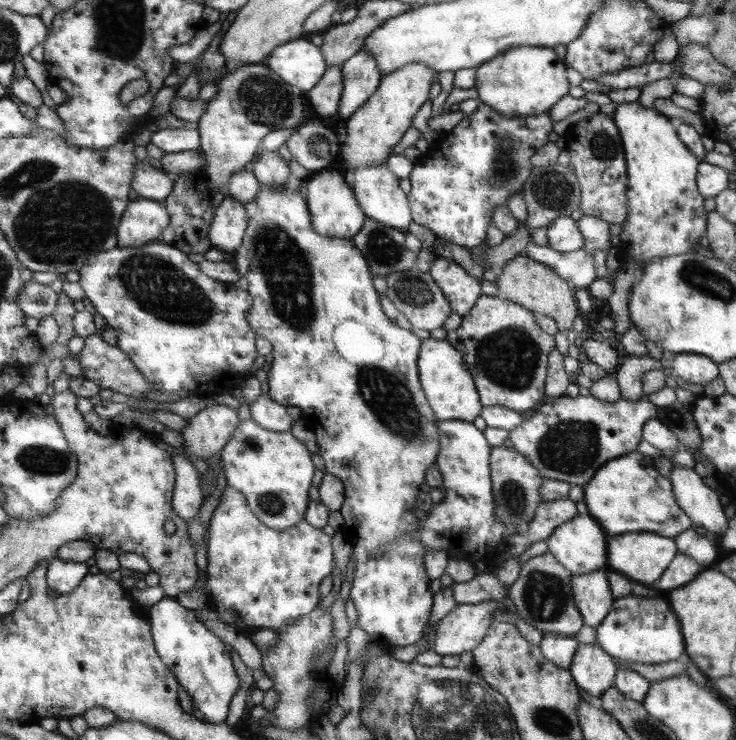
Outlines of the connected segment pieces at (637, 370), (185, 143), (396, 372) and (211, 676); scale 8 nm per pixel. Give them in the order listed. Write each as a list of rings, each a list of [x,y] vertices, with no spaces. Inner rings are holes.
[[[627,355],[625,360],[618,364],[613,374],[617,381],[623,400],[639,400],[645,394],[641,390],[641,377],[644,372],[651,369],[661,369],[658,360],[649,356],[635,357]]]
[[[195,127],[164,128],[151,133],[149,143],[164,153],[181,152],[181,150],[200,150],[200,133]]]
[[[291,179],[289,183],[283,183],[279,187],[269,187],[259,183],[259,191],[255,199],[243,204],[245,208],[245,218],[247,218],[247,229],[243,234],[242,245],[245,247],[245,254],[249,259],[249,269],[244,276],[247,280],[249,296],[252,297],[253,306],[249,309],[249,328],[257,332],[257,336],[264,338],[271,344],[271,356],[273,360],[267,372],[268,397],[273,402],[281,406],[295,406],[299,408],[302,416],[315,429],[315,441],[317,443],[318,456],[323,459],[323,469],[335,478],[339,478],[344,487],[344,500],[339,510],[343,518],[341,529],[347,535],[347,542],[351,546],[351,557],[355,562],[353,577],[351,578],[351,588],[348,598],[351,599],[357,612],[357,625],[367,633],[371,641],[385,643],[389,648],[395,646],[407,646],[407,644],[423,644],[423,636],[427,627],[427,619],[431,615],[431,592],[429,592],[429,578],[424,570],[424,554],[421,542],[413,540],[413,531],[417,527],[419,520],[415,520],[414,514],[409,514],[411,506],[415,508],[415,498],[419,494],[419,486],[423,484],[425,472],[429,471],[431,465],[435,466],[438,452],[440,451],[439,437],[437,437],[436,417],[428,404],[424,391],[420,386],[420,377],[417,370],[417,356],[420,352],[420,339],[411,333],[410,329],[399,328],[383,314],[381,310],[379,296],[371,284],[371,271],[367,267],[367,262],[363,254],[355,248],[350,238],[323,237],[314,231],[307,201],[303,192],[302,182]],[[381,549],[381,557],[371,556],[371,552]]]
[[[163,597],[149,607],[149,621],[155,649],[161,661],[185,690],[192,707],[201,712],[205,722],[219,724],[227,716],[229,702],[238,689],[238,679],[227,646],[215,637],[195,613],[181,606],[175,598]]]

